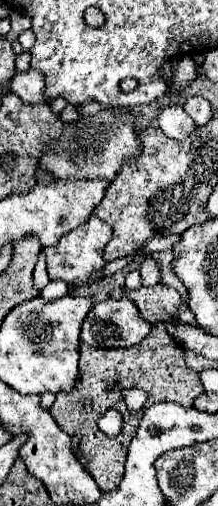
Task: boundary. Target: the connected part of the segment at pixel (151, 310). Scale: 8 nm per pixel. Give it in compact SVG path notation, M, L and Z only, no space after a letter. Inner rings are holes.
M154 284L154 286L142 286L138 290L124 290L124 296L134 300L138 306L140 314L150 322L168 322L176 316L178 308L184 304L182 296L164 284Z

